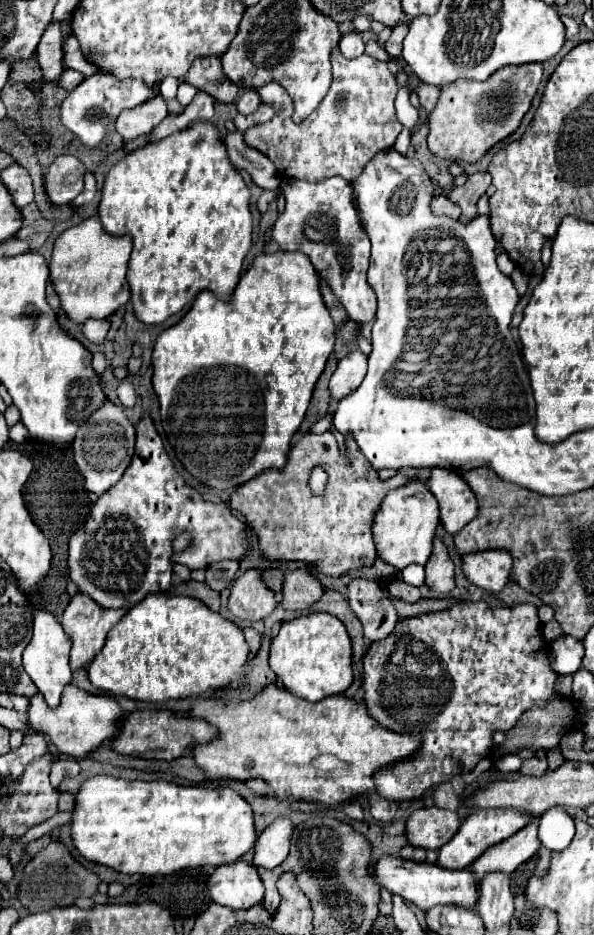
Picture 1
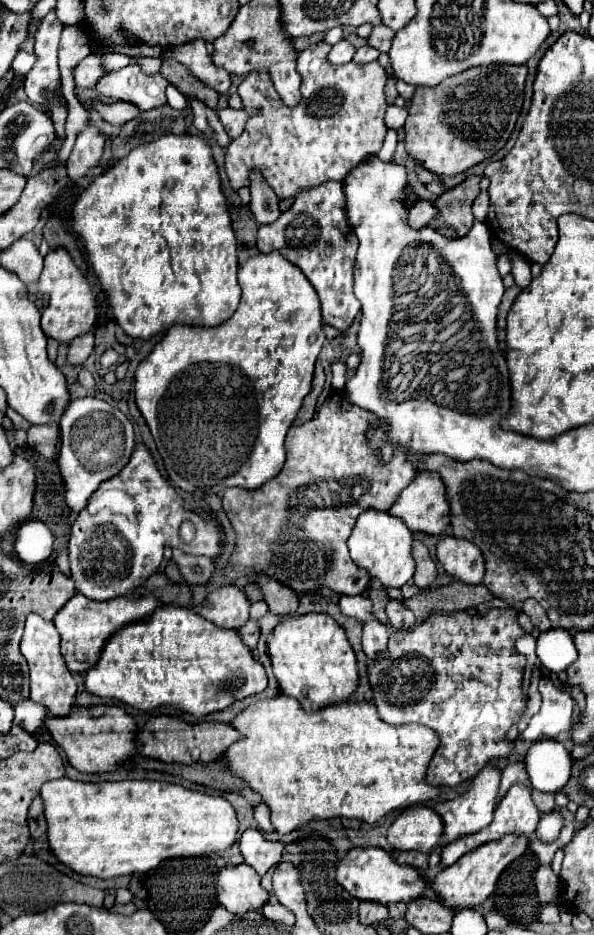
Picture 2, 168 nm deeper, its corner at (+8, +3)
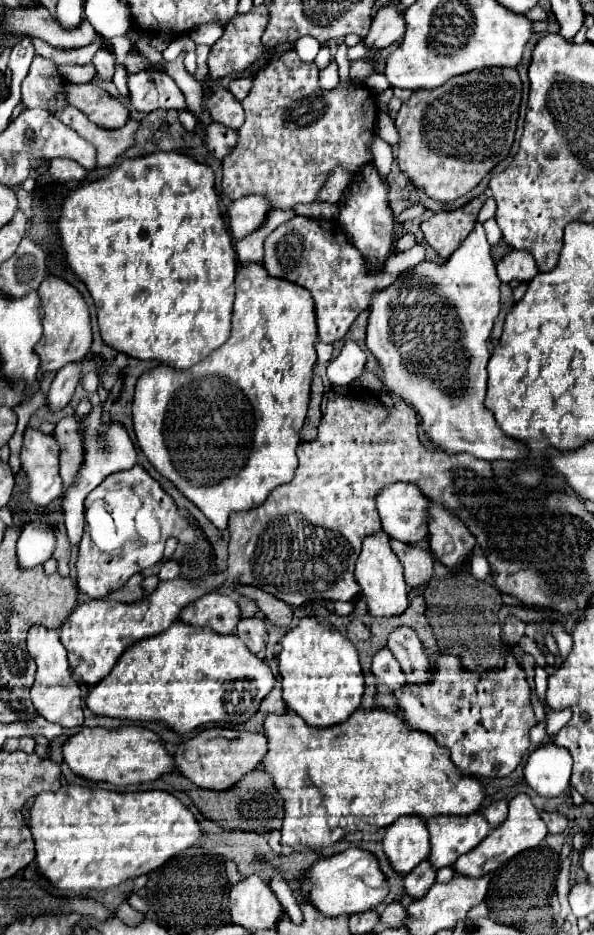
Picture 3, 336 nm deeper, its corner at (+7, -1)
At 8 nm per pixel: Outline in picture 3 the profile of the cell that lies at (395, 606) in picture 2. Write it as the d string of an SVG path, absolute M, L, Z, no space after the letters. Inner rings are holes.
M399 628L389 636L387 648L393 652L397 662L401 664L407 684L429 684L431 682L431 664L429 654L415 630Z

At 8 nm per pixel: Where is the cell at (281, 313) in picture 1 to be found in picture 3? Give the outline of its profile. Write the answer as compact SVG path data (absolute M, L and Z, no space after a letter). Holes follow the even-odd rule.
M242 266L235 276L235 304L233 304L233 318L231 318L231 336L229 340L213 350L203 362L191 366L189 370L171 370L169 366L157 366L155 370L143 374L135 388L135 400L133 400L133 422L135 422L135 436L139 440L141 450L149 458L149 462L155 466L155 470L171 480L175 488L189 498L219 530L225 530L229 524L229 514L235 510L251 510L257 508L273 488L291 482L297 468L297 456L295 448L301 442L299 430L307 416L307 404L309 404L309 386L313 376L313 366L317 360L315 354L315 306L311 306L311 294L303 290L301 286L295 286L291 282L285 282L281 278L271 278L263 266Z

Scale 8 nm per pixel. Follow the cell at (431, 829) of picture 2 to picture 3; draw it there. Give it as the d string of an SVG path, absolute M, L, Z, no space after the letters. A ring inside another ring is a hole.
M399 818L387 828L381 846L393 870L405 876L429 854L427 826L421 818Z

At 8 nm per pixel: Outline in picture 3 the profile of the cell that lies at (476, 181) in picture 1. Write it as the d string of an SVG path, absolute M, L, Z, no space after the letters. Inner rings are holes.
M479 196L465 204L459 210L451 212L437 212L427 222L421 222L421 230L425 234L427 244L447 260L457 246L469 236L477 222L477 214L485 202L485 196Z

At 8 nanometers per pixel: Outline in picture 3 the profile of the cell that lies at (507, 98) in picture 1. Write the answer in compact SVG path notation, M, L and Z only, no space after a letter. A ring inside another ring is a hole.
M483 68L455 76L435 90L415 90L397 112L399 130L397 164L411 184L435 202L453 202L473 190L503 158L507 158L519 118L521 80L515 68Z

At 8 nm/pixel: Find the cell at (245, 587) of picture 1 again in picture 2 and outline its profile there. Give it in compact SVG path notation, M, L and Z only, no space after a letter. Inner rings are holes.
M220 586L208 594L196 612L222 628L238 630L250 620L250 600L238 586Z

